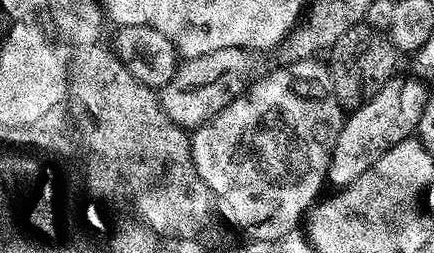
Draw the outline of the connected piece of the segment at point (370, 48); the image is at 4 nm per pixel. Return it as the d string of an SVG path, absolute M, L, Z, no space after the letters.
M366 23L349 28L327 52L329 57L329 76L327 82L331 93L339 104L353 108L368 101L372 94L392 79L392 72L399 60L398 51L390 39Z

